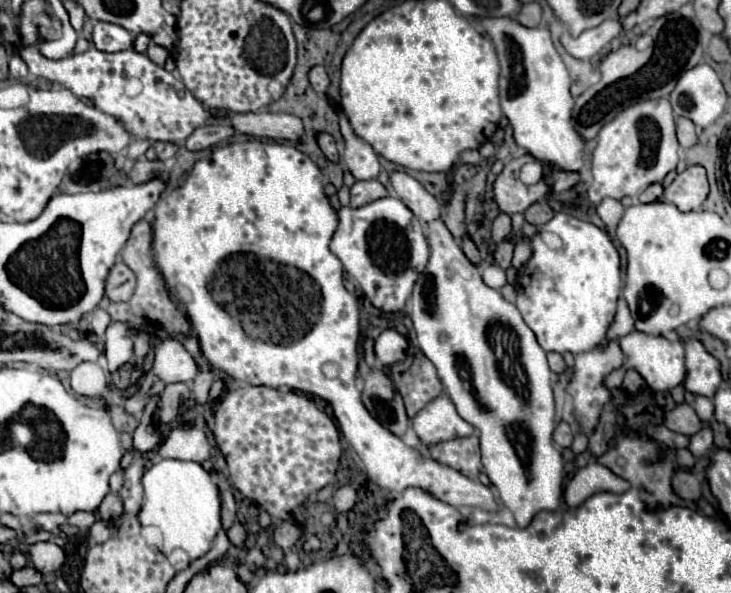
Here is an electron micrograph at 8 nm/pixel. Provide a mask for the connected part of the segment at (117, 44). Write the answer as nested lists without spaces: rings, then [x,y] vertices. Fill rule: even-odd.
[[[96,22],[92,32],[94,46],[102,52],[120,52],[132,48],[134,36],[122,26],[114,26],[110,22]]]

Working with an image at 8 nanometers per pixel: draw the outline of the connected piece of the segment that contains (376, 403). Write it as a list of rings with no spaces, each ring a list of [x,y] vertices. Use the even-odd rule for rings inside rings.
[[[370,370],[362,390],[362,402],[382,426],[386,426],[396,436],[404,436],[410,420],[400,394],[394,390],[394,384],[384,372]]]

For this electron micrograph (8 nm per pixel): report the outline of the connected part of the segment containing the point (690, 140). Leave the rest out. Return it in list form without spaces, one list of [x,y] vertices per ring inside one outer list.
[[[682,116],[676,118],[676,138],[682,148],[690,148],[696,142],[694,124],[688,118],[682,118]]]

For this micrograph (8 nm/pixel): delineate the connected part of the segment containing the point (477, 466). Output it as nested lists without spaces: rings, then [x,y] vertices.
[[[472,434],[466,438],[454,438],[448,442],[438,442],[430,446],[428,452],[434,460],[462,472],[470,480],[478,480],[478,474],[482,470],[478,434]]]

